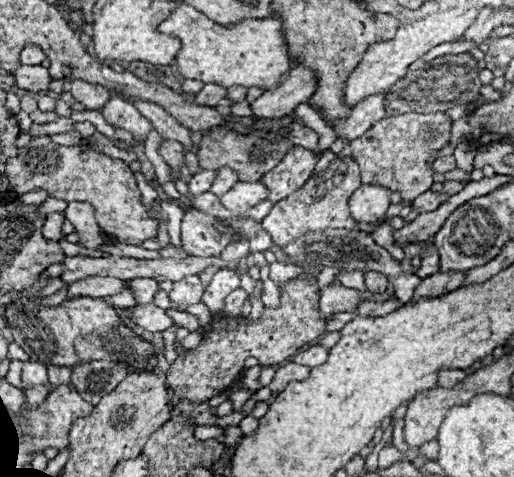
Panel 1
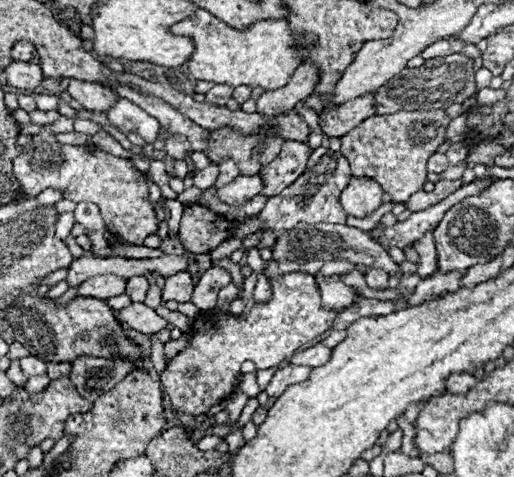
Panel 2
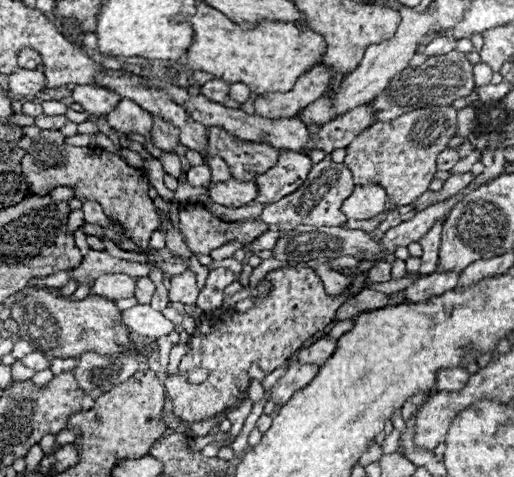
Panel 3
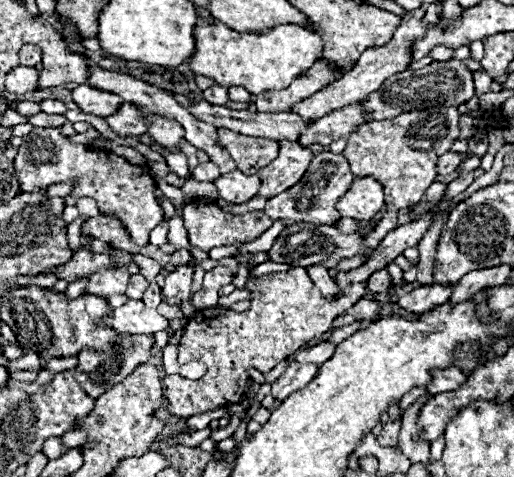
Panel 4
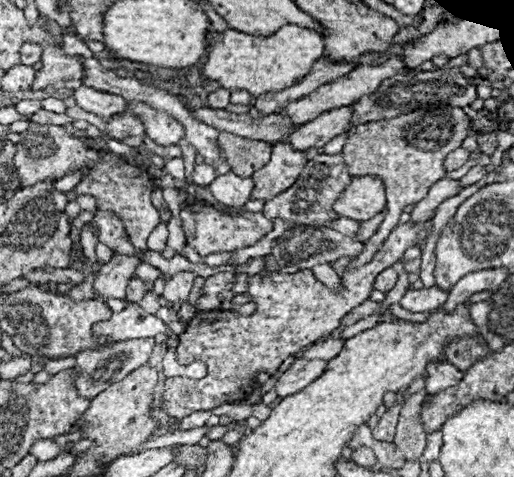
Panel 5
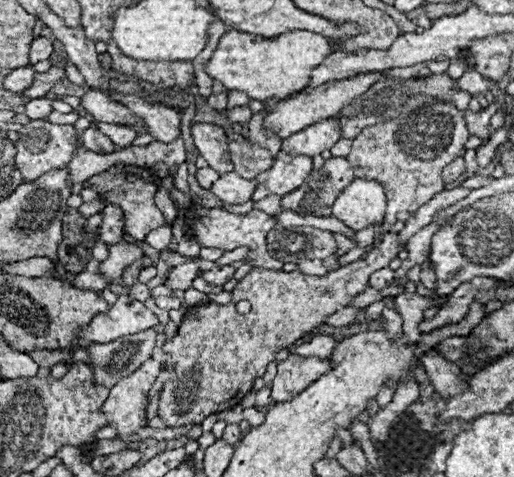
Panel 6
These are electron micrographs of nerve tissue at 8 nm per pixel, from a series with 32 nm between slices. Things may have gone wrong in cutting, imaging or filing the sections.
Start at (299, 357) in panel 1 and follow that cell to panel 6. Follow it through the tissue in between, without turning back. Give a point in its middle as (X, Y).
(322, 346)

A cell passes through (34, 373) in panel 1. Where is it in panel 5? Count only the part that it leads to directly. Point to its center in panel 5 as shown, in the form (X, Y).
(8, 370)

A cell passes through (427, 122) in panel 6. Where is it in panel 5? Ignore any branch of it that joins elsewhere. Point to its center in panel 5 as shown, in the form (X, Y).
(406, 151)

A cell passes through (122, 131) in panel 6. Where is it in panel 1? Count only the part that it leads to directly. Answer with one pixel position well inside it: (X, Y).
(120, 115)

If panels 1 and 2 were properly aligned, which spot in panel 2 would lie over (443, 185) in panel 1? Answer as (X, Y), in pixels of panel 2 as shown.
(435, 185)

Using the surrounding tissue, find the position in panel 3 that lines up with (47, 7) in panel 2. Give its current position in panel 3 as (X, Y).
(51, 15)

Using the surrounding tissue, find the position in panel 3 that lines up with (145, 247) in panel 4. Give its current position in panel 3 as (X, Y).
(148, 250)

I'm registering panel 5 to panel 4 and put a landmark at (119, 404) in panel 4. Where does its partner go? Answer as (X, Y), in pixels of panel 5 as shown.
(114, 405)

